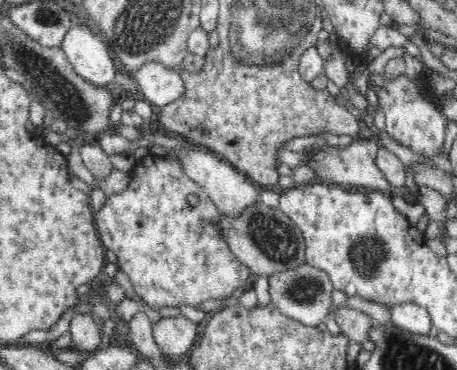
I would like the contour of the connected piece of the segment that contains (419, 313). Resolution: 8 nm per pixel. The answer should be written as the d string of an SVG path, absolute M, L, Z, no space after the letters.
M416 303L396 304L390 309L391 320L400 330L430 336L434 334L429 313Z

